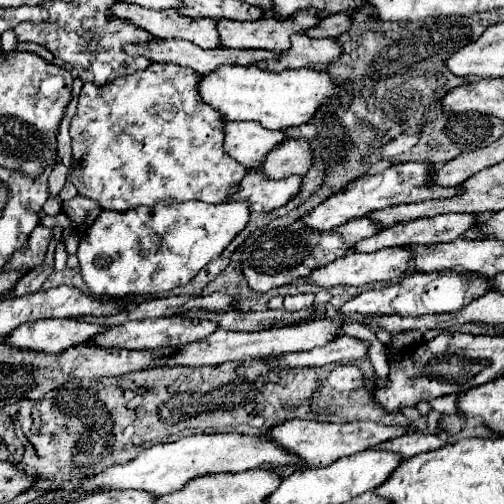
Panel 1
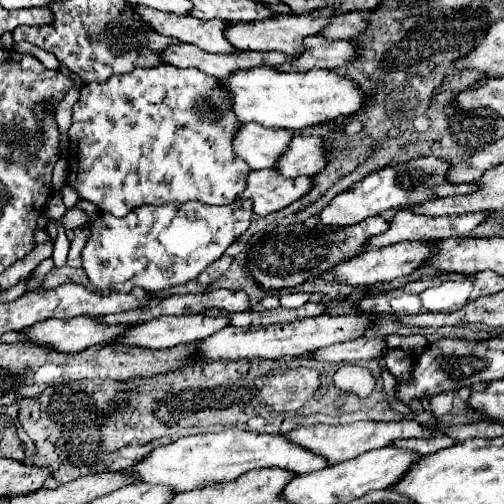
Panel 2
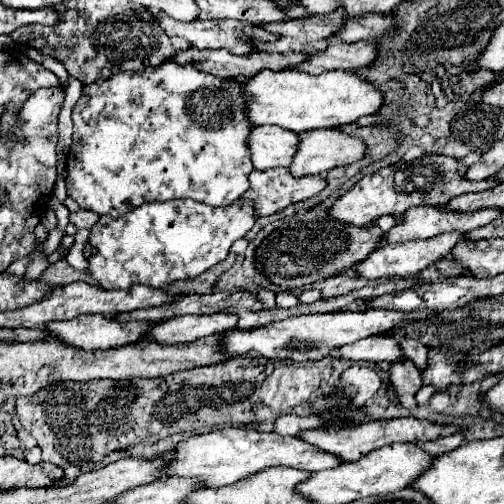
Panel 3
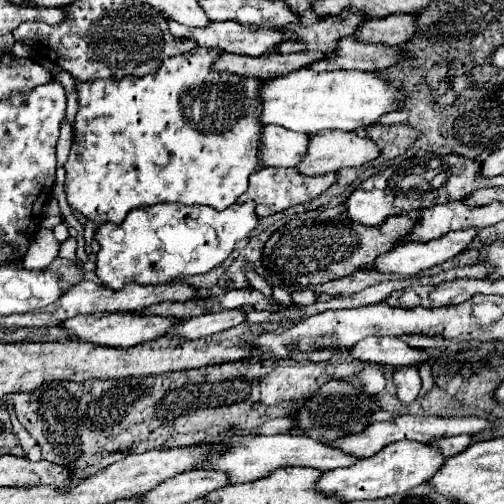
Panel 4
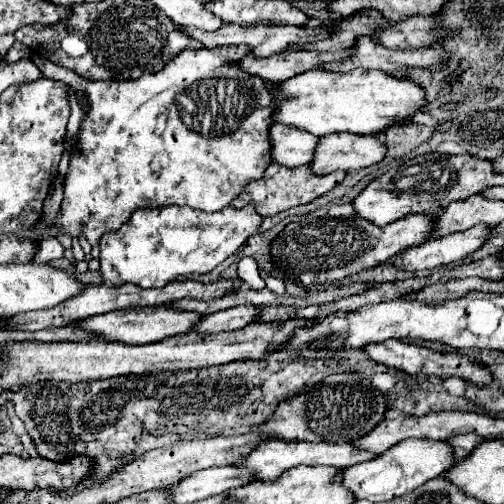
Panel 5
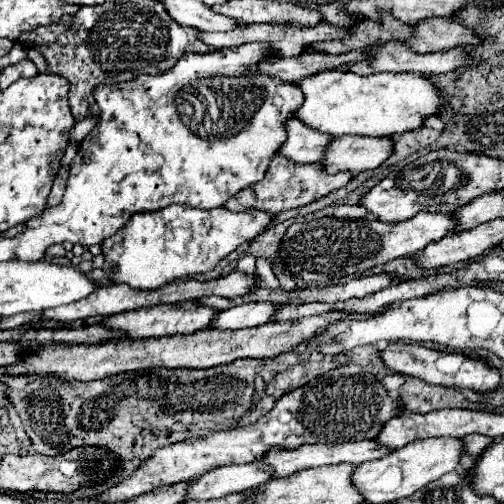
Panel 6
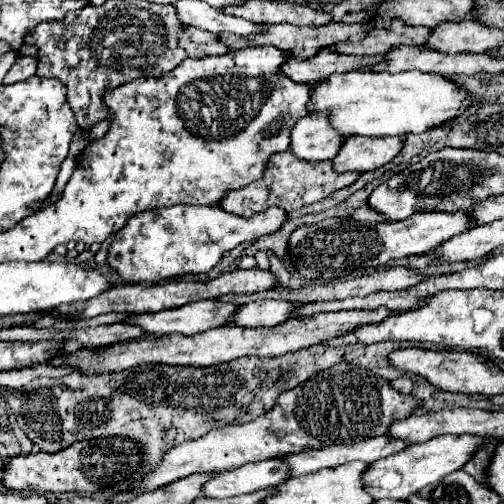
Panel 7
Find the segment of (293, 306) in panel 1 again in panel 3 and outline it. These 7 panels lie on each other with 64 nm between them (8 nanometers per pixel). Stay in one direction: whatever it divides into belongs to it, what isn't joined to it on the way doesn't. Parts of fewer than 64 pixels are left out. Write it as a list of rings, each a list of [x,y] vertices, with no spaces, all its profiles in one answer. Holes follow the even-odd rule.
[[[280,290],[276,292],[276,304],[280,308],[292,308],[298,304],[298,296],[294,292],[286,292],[286,290]]]

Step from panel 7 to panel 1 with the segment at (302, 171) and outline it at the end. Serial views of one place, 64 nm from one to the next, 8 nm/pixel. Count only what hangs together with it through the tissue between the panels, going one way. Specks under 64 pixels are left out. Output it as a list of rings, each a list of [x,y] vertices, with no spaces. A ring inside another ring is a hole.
[[[248,172],[240,182],[240,190],[230,200],[248,200],[252,212],[270,212],[286,206],[300,192],[300,186],[300,176],[268,180],[262,172]]]

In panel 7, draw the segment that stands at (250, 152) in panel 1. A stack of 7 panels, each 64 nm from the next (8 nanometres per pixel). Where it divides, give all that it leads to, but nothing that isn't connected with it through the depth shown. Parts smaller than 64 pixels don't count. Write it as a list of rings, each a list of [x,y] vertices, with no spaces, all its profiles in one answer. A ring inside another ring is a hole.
[[[304,116],[292,130],[290,150],[302,160],[332,160],[344,138],[328,124],[328,116]]]

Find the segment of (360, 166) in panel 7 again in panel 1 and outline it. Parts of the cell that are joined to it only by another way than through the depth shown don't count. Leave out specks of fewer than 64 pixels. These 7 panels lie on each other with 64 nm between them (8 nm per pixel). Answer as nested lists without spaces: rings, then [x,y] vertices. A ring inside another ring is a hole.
[[[286,140],[276,146],[264,160],[262,172],[268,178],[288,178],[292,174],[304,176],[314,162],[314,152],[306,140]]]

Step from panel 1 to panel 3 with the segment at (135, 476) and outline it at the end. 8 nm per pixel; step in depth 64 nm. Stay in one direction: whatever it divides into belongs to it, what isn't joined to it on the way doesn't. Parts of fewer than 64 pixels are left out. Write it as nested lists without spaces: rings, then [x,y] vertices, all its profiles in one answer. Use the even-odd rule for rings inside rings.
[[[222,428],[210,434],[192,436],[178,446],[178,452],[174,456],[176,458],[172,458],[168,466],[170,476],[196,476],[202,478],[208,486],[236,484],[272,466],[290,466],[298,470],[318,472],[318,470],[336,468],[338,464],[344,462],[338,456],[332,456],[330,452],[322,452],[320,448],[304,442],[302,438],[266,434],[252,428]]]

